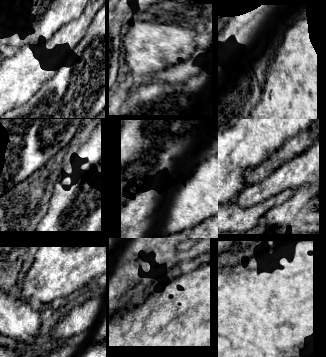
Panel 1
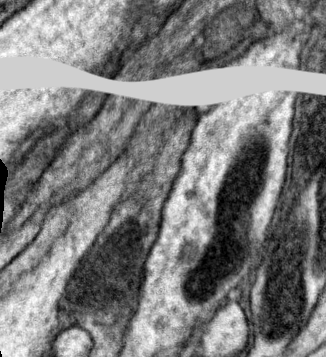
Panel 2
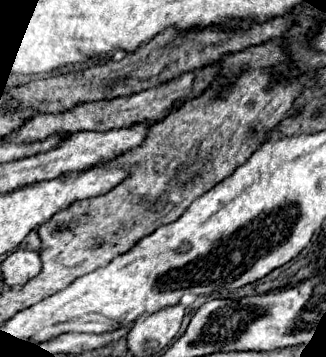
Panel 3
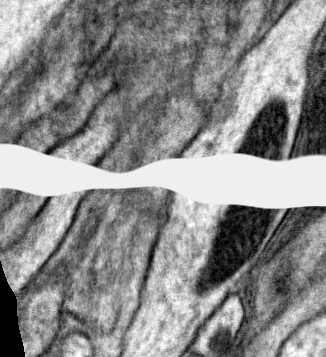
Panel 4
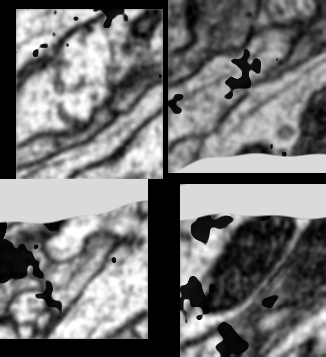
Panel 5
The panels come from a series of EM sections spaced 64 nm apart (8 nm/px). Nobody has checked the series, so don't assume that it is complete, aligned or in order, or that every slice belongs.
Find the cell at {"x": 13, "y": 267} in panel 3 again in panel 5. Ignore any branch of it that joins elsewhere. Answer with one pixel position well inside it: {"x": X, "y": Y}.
{"x": 29, "y": 303}

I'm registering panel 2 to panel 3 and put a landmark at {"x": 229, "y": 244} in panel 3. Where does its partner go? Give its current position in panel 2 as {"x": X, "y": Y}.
{"x": 224, "y": 219}

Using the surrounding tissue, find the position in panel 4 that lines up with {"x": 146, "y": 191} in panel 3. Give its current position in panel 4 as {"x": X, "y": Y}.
{"x": 133, "y": 196}

